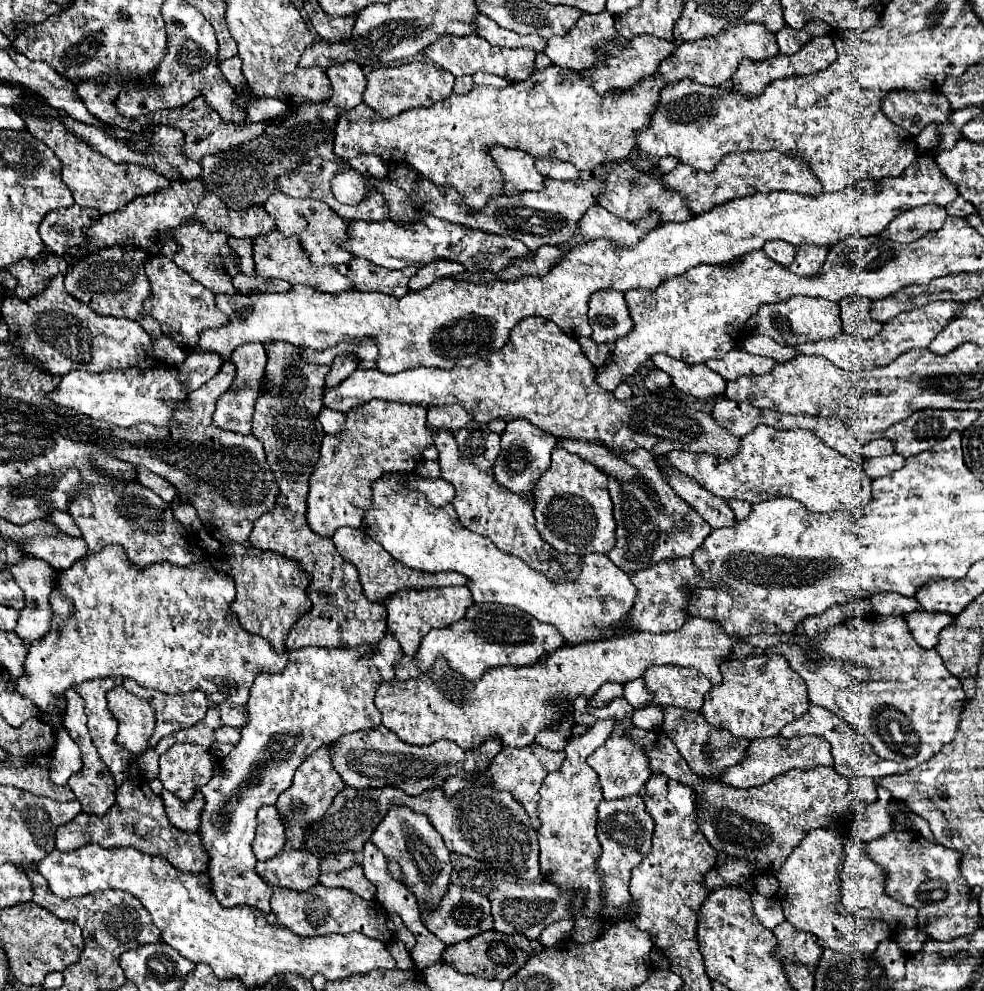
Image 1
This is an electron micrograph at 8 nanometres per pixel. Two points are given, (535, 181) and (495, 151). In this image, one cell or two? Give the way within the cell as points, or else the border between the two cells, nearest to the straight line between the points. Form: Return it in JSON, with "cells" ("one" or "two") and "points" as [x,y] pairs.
{"cells":"one","points":[[532,183]]}

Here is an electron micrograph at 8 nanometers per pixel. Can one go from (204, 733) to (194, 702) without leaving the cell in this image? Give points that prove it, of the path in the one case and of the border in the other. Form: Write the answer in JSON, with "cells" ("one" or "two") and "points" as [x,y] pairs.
{"cells":"two","points":[[168,736],[183,729],[190,729],[190,726],[194,726],[195,723],[202,721],[208,715],[210,704]]}

